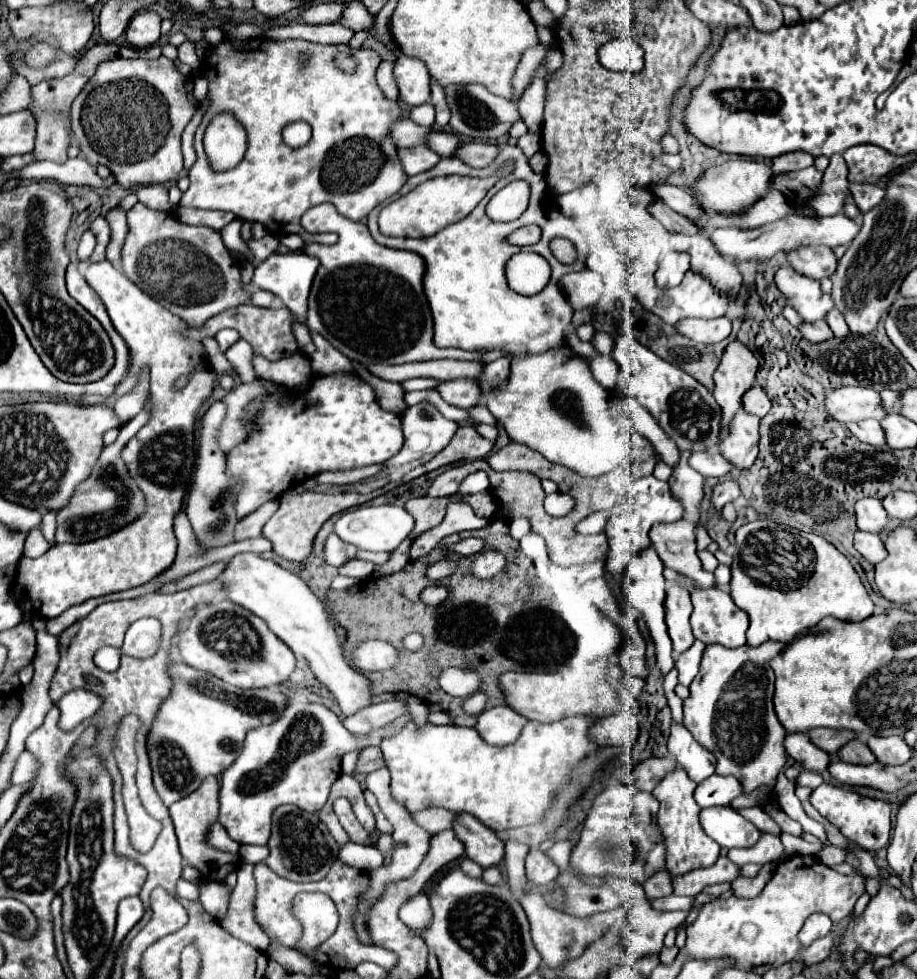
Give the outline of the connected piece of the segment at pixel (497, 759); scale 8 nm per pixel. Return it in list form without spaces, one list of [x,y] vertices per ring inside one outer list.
[[[573,716],[551,724],[527,722],[519,738],[507,746],[485,744],[475,728],[425,724],[421,730],[417,730],[415,724],[409,722],[399,734],[395,734],[395,738],[389,738],[381,744],[381,752],[385,766],[391,772],[391,792],[395,800],[401,802],[409,812],[417,812],[429,806],[441,806],[451,812],[469,812],[477,816],[487,828],[499,832],[535,824],[543,818],[555,790],[559,790],[569,780],[571,768],[597,748],[597,744],[587,738],[591,722],[593,718],[587,716]]]

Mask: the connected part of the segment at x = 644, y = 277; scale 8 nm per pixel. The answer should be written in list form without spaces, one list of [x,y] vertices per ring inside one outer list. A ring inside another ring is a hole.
[[[687,272],[683,282],[675,288],[657,288],[653,282],[653,274],[631,274],[629,292],[643,304],[643,308],[657,314],[669,326],[677,326],[681,320],[687,320],[687,318],[703,318],[703,320],[719,318],[727,312],[727,308],[733,302],[733,300],[727,300],[725,296],[719,296],[715,288],[711,290],[711,286],[701,276],[695,276],[691,272]]]

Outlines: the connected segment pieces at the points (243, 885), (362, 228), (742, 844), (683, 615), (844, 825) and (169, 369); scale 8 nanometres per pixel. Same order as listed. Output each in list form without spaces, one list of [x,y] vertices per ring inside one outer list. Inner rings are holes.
[[[241,864],[237,868],[237,884],[232,890],[229,910],[220,924],[231,935],[251,944],[253,948],[267,950],[269,940],[263,932],[259,932],[259,926],[251,916],[251,896],[255,896],[255,880],[251,872],[251,864]]]
[[[321,204],[303,214],[301,220],[307,232],[337,232],[339,240],[333,246],[307,244],[303,250],[321,260],[317,276],[311,286],[309,310],[307,310],[307,328],[321,334],[329,340],[341,354],[361,364],[405,364],[405,362],[423,362],[439,358],[455,360],[479,360],[477,352],[463,350],[443,350],[433,344],[433,316],[429,310],[427,296],[423,292],[423,274],[425,260],[417,252],[409,250],[391,250],[377,244],[363,222],[351,222],[335,212],[331,204]]]
[[[713,806],[701,810],[701,826],[709,838],[721,848],[747,848],[753,846],[763,834],[749,820],[745,820],[731,806]]]
[[[669,586],[665,598],[665,622],[669,628],[669,636],[673,640],[673,654],[679,656],[695,642],[689,626],[691,616],[691,598],[689,592],[681,586]]]
[[[821,784],[813,790],[809,802],[817,808],[817,812],[827,818],[833,826],[839,828],[839,832],[853,844],[857,844],[863,850],[881,850],[889,842],[891,832],[891,804],[887,800],[875,800],[861,796],[859,792],[853,792],[843,786],[833,784]]]
[[[109,262],[91,264],[85,278],[103,300],[115,330],[119,330],[131,352],[131,370],[127,380],[119,386],[119,390],[115,390],[117,396],[123,396],[133,388],[143,366],[149,366],[151,370],[153,416],[121,452],[129,476],[137,482],[145,496],[145,512],[105,538],[85,544],[55,544],[43,556],[23,558],[19,562],[17,582],[25,586],[35,612],[45,618],[55,618],[69,606],[81,604],[89,598],[141,586],[173,564],[177,552],[173,518],[181,510],[181,500],[187,492],[195,464],[193,432],[197,410],[206,399],[206,393],[209,398],[217,384],[216,372],[207,366],[203,346],[193,340],[183,340],[181,330],[185,328],[185,322],[179,316],[151,300]],[[183,375],[190,375],[190,380],[179,392],[175,392],[175,380]]]

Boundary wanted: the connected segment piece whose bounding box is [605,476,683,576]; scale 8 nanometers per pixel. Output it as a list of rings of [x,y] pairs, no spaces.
[[[655,476],[639,478],[633,488],[615,504],[611,510],[611,516],[605,526],[605,534],[609,538],[609,552],[605,560],[605,568],[611,576],[623,576],[623,572],[629,566],[629,560],[633,554],[639,554],[651,546],[649,530],[657,522],[677,522],[683,516],[683,508],[679,508],[679,502],[671,496],[669,484],[657,480]]]

